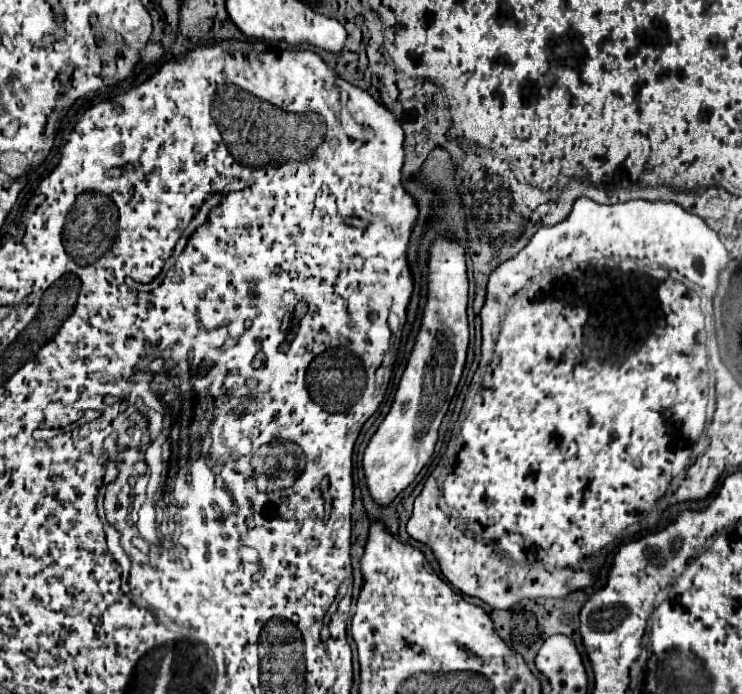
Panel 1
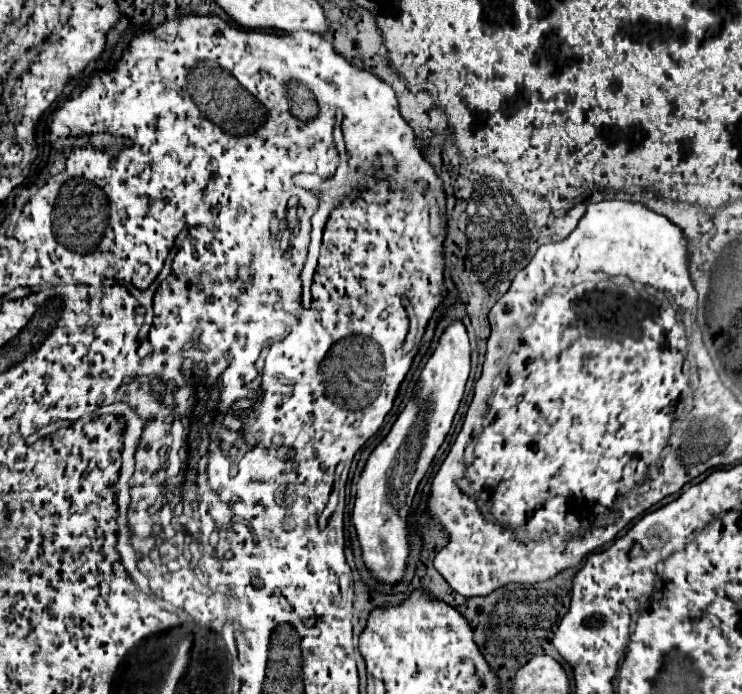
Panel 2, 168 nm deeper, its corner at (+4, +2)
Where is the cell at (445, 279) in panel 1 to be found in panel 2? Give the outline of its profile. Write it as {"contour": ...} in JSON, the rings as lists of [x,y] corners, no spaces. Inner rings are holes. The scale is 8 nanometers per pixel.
{"contour":[[[454,320],[440,336],[434,354],[422,368],[414,388],[414,398],[408,400],[386,438],[372,450],[358,480],[352,522],[356,526],[364,564],[380,582],[394,584],[404,576],[408,558],[406,516],[412,508],[412,498],[428,466],[432,464],[440,444],[444,442],[458,404],[464,396],[464,386],[470,374],[470,344],[462,320]]]}

